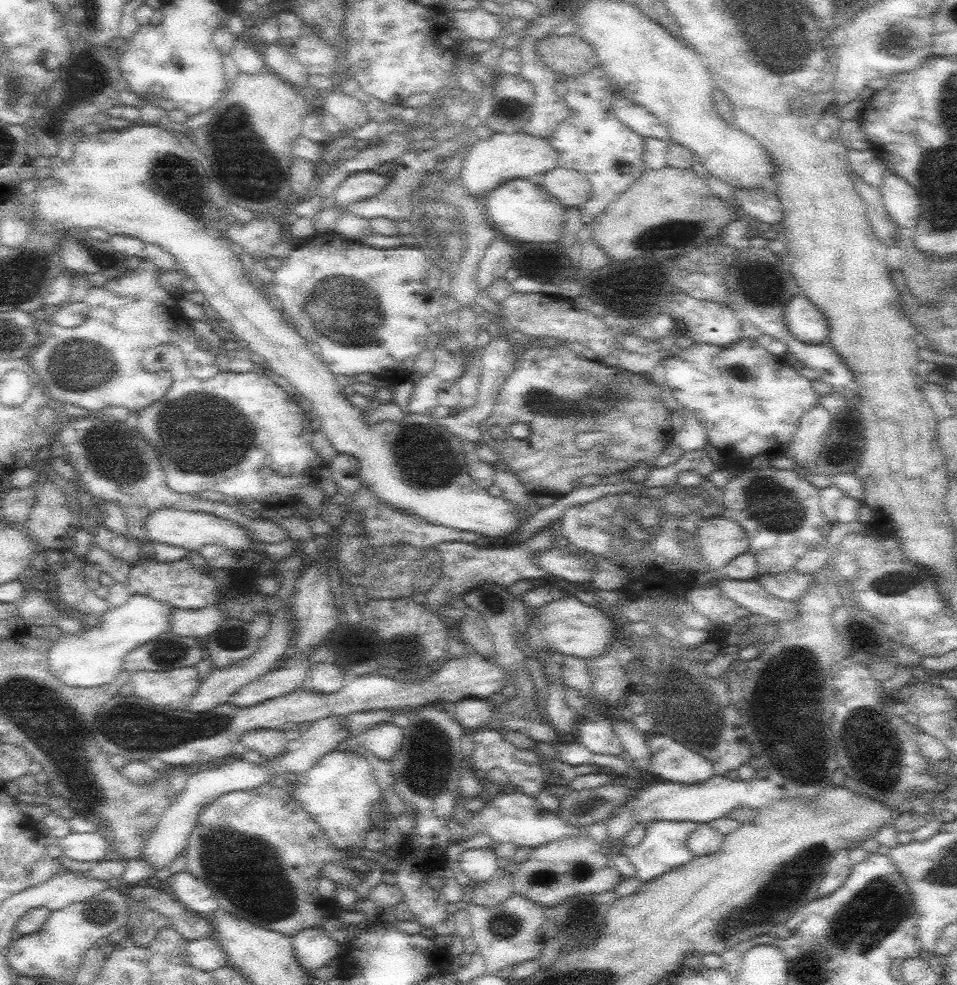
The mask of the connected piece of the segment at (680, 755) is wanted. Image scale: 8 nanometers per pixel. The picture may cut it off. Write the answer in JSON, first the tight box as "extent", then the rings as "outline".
{"extent":[649,736,715,784],"outline":[[[668,736],[649,738],[652,776],[673,783],[700,784],[715,775],[713,762]]]}

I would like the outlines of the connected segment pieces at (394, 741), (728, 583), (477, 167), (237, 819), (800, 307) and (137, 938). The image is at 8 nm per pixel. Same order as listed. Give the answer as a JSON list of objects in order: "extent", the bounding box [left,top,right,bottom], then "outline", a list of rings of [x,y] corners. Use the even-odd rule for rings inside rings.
[{"extent":[359,721,403,761],"outline":[[[392,721],[381,722],[363,732],[359,737],[377,758],[389,761],[402,746],[403,728]]]},{"extent":[714,575,798,623],"outline":[[[728,575],[715,578],[714,583],[730,600],[737,602],[740,606],[748,608],[752,614],[766,615],[773,622],[779,623],[795,617],[798,601],[780,600],[772,596],[756,578],[742,580],[731,579]]]},{"extent":[459,129,559,199],"outline":[[[511,129],[509,132],[500,130],[490,137],[479,138],[472,145],[459,177],[472,194],[483,199],[486,196],[484,192],[492,192],[508,180],[531,179],[538,185],[542,184],[545,174],[559,166],[558,159],[559,154],[549,138]]]},{"extent":[184,782,349,937],"outline":[[[269,782],[252,790],[229,792],[205,806],[189,836],[184,855],[186,868],[210,886],[220,909],[289,937],[296,936],[304,928],[322,928],[324,920],[334,916],[335,901],[318,893],[318,882],[326,866],[347,866],[349,861],[349,852],[336,848],[328,840],[320,825],[299,805],[291,791]]]},{"extent":[784,292,829,345],"outline":[[[798,292],[786,305],[784,318],[789,333],[806,344],[820,345],[829,340],[828,319],[804,294]]]},{"extent":[108,885,214,947],"outline":[[[138,885],[130,887],[124,896],[126,896],[126,902],[128,902],[129,920],[127,926],[118,929],[108,937],[112,944],[130,938],[136,945],[146,947],[152,944],[156,935],[168,927],[174,928],[188,942],[214,936],[214,927],[210,924],[207,916],[188,910],[184,907],[184,904],[179,902],[178,897],[172,896],[172,893],[166,894],[164,891],[152,888],[152,886],[142,888],[141,885]]]}]

